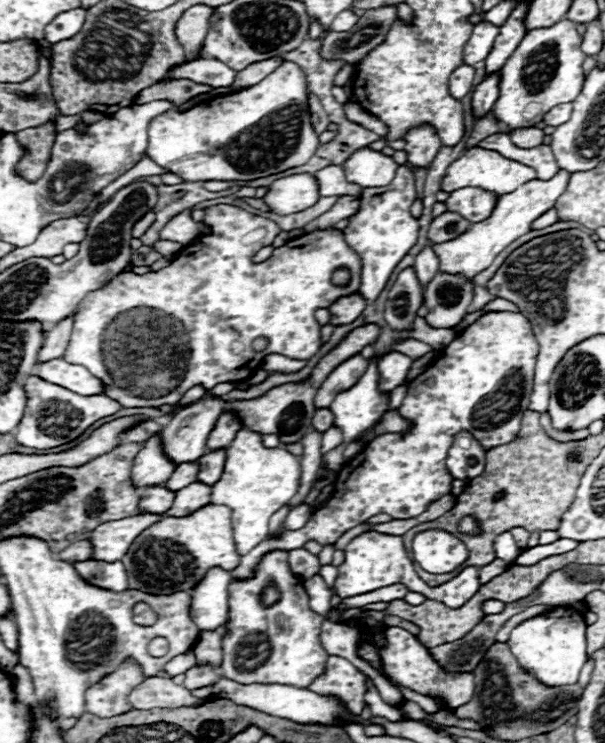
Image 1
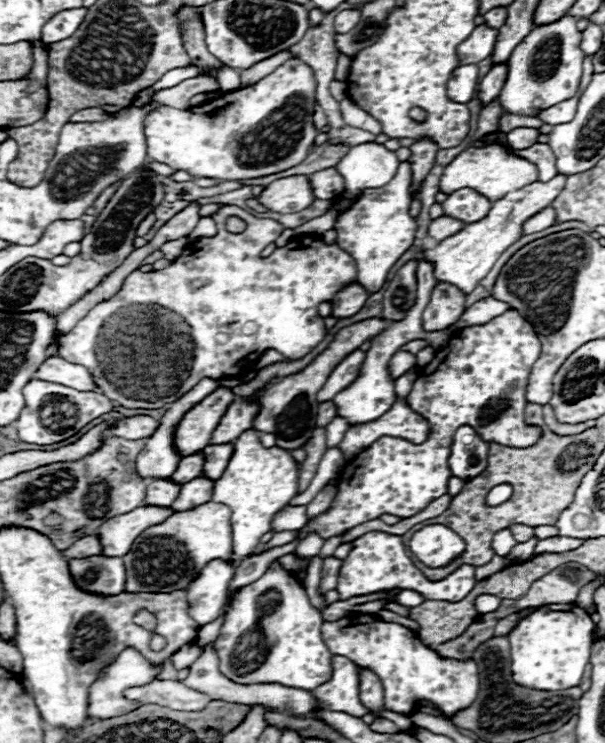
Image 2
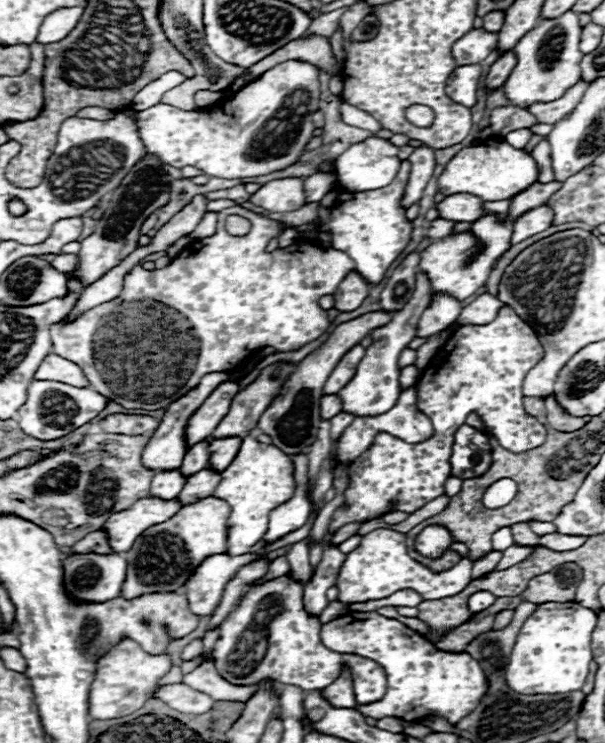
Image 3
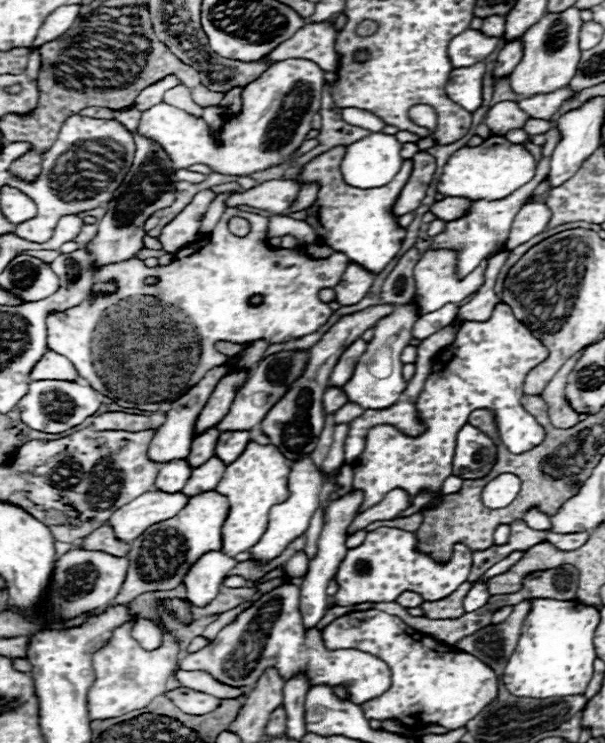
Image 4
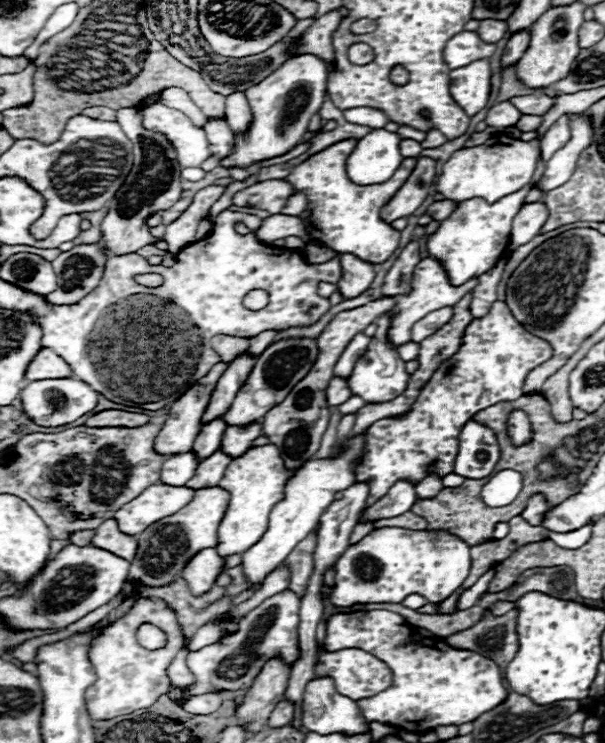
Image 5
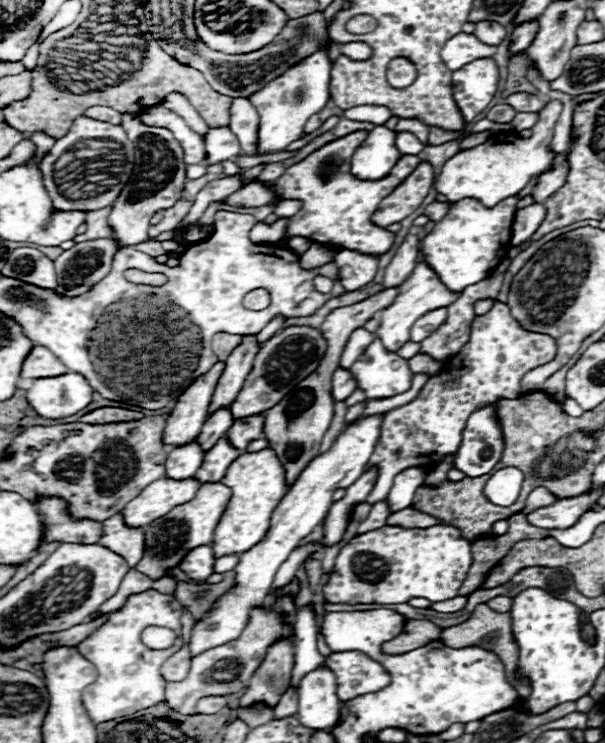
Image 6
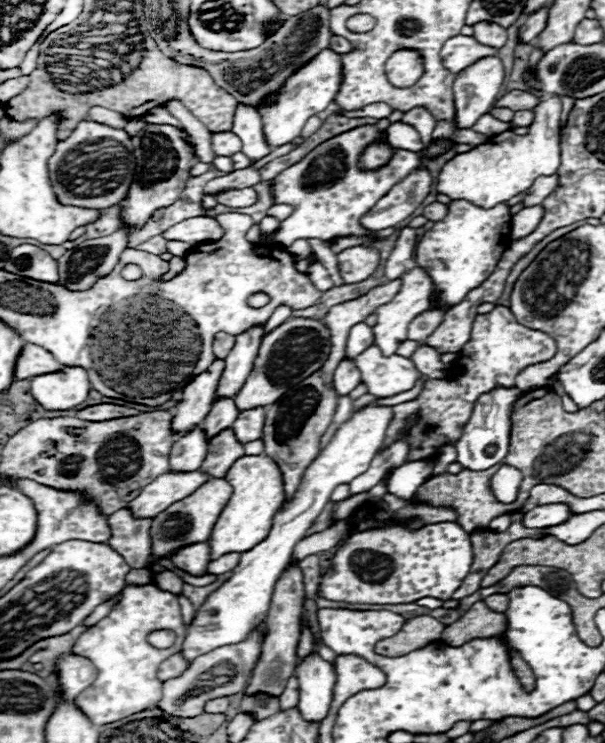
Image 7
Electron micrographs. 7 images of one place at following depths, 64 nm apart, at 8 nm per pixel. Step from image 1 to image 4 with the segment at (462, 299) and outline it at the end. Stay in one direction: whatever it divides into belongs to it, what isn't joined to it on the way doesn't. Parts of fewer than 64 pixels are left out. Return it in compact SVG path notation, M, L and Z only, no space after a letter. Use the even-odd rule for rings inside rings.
M446 304L440 310L434 310L430 314L424 314L424 316L420 316L414 322L414 326L412 326L412 338L416 338L416 340L428 338L434 332L438 332L440 328L452 324L456 316L458 316L458 306L456 304Z

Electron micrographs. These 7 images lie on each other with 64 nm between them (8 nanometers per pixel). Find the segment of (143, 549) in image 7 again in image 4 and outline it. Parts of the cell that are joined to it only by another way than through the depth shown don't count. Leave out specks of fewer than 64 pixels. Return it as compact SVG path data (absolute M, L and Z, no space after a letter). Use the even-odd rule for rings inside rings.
M104 524L102 528L98 528L90 536L86 536L84 542L80 544L80 548L102 550L102 552L108 552L112 556L128 556L128 552L130 552L130 544L116 540L116 534L114 534L110 524Z

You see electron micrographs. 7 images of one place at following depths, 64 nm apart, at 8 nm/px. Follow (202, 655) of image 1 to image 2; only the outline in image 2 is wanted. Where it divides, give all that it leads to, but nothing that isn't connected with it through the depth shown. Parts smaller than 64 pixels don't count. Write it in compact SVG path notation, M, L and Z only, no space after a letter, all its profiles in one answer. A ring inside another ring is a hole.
M222 614L218 620L214 620L214 622L206 624L206 626L202 626L200 632L198 632L198 640L196 640L196 642L198 642L200 646L206 646L208 642L214 642L214 640L218 638L218 634L220 634L222 620L224 620L224 614Z

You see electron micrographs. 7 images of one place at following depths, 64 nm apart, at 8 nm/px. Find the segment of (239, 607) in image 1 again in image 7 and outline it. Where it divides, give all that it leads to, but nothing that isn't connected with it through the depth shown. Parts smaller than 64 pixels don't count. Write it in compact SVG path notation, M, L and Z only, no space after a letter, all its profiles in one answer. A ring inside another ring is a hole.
M252 632L246 638L246 642L222 646L222 648L216 648L204 656L198 656L184 672L180 686L176 684L176 678L164 682L166 688L162 690L162 700L158 702L158 708L168 716L194 718L194 716L200 716L204 712L204 704L208 700L214 700L218 696L230 696L230 694L244 690L246 682L250 678L250 672L254 670L254 664L260 656L260 642L262 642L262 634ZM338 656L336 658L334 696L332 696L330 712L324 722L334 724L338 708L352 694L356 694L360 690L368 690L368 688L380 688L384 684L386 684L386 676L376 666L368 664L366 660L362 660L358 656Z

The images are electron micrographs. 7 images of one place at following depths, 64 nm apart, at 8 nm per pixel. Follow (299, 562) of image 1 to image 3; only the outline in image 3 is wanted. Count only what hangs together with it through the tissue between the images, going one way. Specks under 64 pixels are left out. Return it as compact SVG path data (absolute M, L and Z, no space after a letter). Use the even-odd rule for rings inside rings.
M282 556L282 558L278 558L278 560L274 560L272 564L270 564L270 568L268 568L268 572L260 578L260 580L256 580L250 583L248 586L262 584L262 582L266 582L266 580L270 580L270 578L278 578L278 576L286 576L290 572L290 566L288 566L288 560Z

